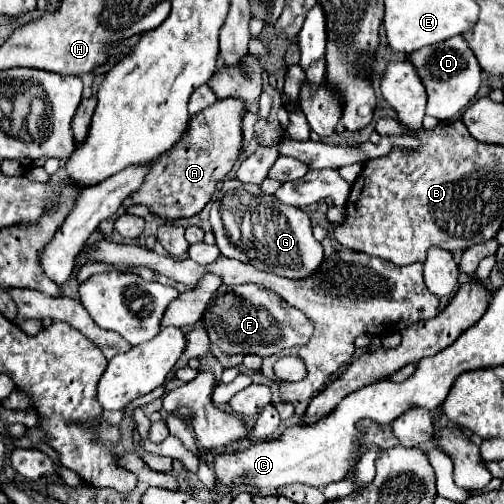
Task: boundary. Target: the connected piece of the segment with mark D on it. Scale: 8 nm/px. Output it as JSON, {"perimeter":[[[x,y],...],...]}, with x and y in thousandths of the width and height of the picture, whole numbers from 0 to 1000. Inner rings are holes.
{"perimeter":[[[899,73],[899,77],[867,85],[867,89],[827,97],[812,109],[812,121],[823,129],[827,149],[835,153],[835,161],[843,169],[847,228],[863,232],[875,244],[887,244],[907,224],[923,220],[950,181],[954,133],[950,133],[938,101],[931,97],[931,89],[923,85],[919,73]]]}

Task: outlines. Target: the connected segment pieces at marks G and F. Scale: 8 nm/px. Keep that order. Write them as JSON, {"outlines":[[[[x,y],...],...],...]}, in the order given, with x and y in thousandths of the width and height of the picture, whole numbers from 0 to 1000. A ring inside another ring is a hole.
{"outlines":[[[[446,355],[438,379],[423,391],[415,438],[438,506],[498,522],[506,534],[573,554],[597,554],[617,546],[641,518],[641,490],[617,462],[609,423],[550,399],[542,387],[526,387],[514,367],[486,367],[470,355]],[[446,419],[458,423],[454,435],[446,435]],[[450,438],[474,462],[454,462]]],[[[506,562],[438,565],[407,613],[403,641],[419,681],[450,704],[514,704],[534,708],[581,685],[601,685],[621,661],[617,637],[585,609],[558,597],[550,581]]]]}

